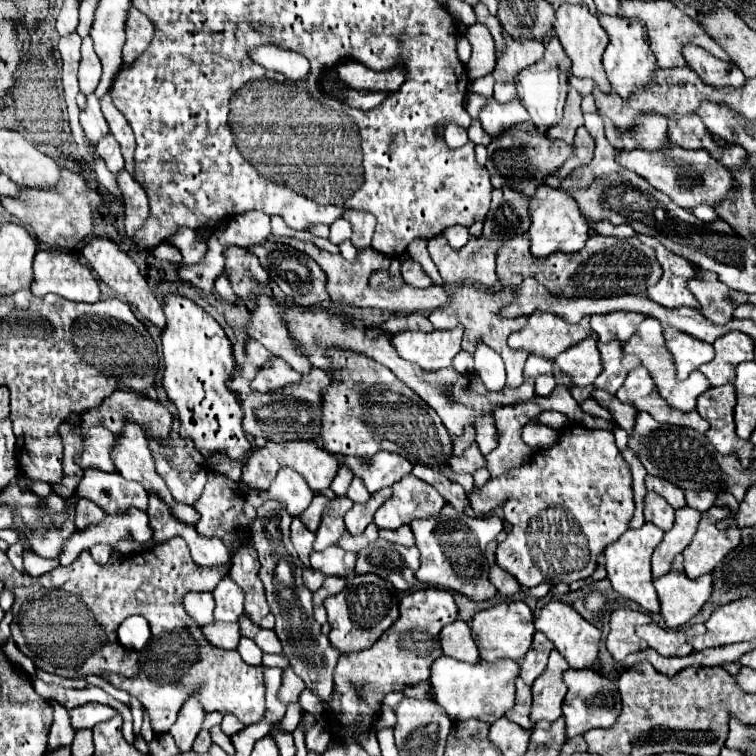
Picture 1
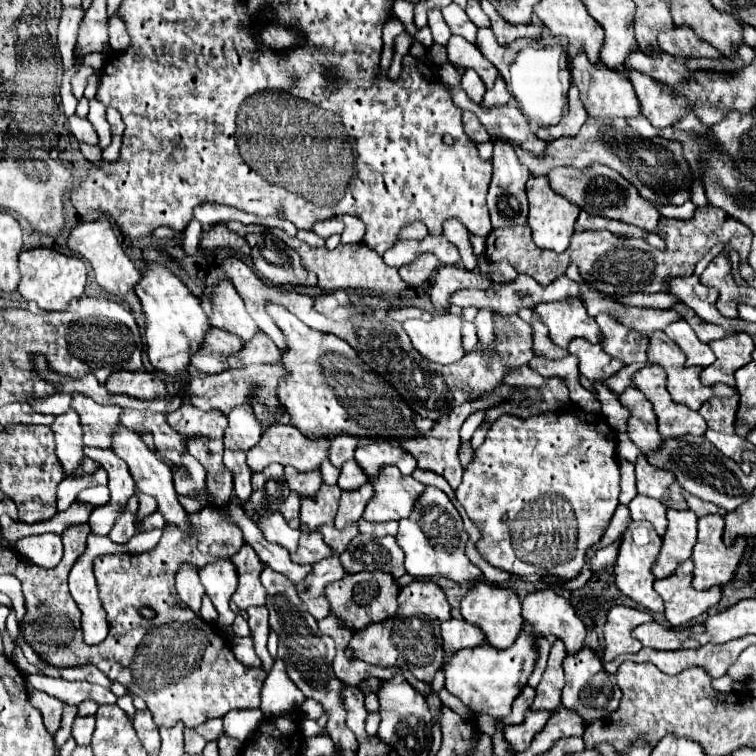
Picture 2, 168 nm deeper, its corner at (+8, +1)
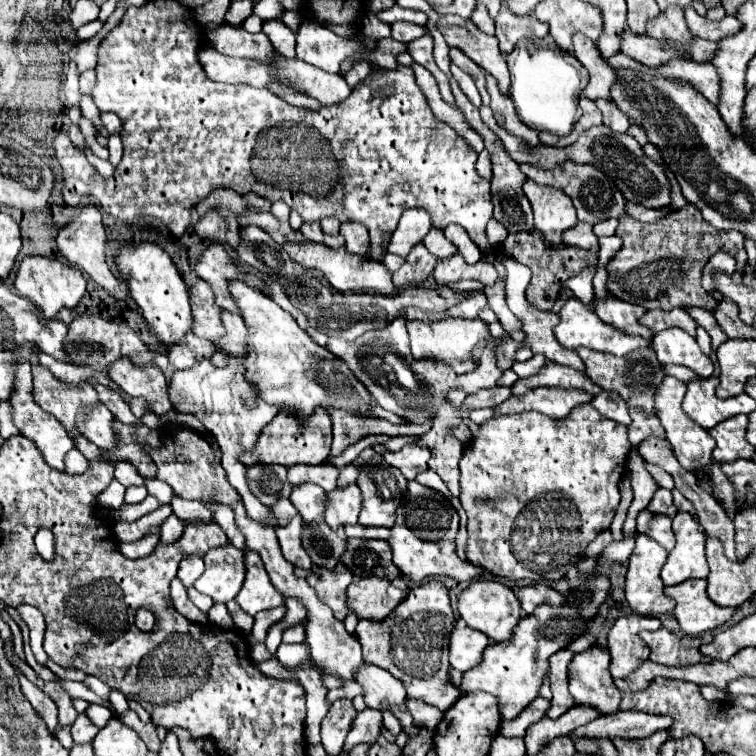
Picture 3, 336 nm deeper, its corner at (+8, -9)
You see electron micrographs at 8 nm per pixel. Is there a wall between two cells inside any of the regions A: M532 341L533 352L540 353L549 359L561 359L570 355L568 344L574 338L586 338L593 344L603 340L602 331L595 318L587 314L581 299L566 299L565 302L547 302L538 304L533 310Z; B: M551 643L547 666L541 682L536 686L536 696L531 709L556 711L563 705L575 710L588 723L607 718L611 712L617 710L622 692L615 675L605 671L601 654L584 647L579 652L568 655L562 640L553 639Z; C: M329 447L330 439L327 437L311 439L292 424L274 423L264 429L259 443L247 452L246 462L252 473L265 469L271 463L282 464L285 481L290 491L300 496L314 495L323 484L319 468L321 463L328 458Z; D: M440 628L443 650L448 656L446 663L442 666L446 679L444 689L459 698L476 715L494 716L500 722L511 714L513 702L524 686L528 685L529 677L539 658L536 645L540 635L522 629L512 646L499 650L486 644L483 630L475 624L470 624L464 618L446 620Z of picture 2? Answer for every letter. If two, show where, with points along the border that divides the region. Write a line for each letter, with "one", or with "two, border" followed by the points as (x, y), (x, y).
A: two, border (533, 311), (546, 327), (549, 337), (557, 345), (567, 347)
B: two, border (567, 654), (561, 663), (564, 677), (560, 697), (562, 704)
C: two, border (284, 467), (292, 465), (300, 470), (318, 469)
D: two, border (485, 643), (458, 649), (448, 657)

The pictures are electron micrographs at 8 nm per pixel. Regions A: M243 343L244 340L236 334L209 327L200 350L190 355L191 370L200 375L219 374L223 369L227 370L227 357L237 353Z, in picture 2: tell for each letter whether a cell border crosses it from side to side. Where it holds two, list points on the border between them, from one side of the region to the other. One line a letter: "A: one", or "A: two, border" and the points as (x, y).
A: one

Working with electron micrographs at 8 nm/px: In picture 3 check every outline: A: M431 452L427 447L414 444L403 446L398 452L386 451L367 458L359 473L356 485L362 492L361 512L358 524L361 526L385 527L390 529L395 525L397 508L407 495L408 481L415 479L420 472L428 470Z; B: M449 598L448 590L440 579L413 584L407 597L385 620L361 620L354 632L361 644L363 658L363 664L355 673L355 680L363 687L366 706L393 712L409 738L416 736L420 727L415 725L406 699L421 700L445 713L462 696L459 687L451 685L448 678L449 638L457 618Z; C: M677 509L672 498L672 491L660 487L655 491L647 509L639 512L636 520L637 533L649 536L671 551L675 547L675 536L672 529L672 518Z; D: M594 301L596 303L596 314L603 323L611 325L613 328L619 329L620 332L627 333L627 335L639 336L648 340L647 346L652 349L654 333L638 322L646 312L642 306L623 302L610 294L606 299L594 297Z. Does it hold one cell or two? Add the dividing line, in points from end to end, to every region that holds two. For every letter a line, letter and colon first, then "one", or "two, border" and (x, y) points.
A: two, border (381, 454), (387, 463), (396, 467), (408, 480)
B: two, border (363, 663), (377, 665), (394, 675), (401, 682), (406, 698)
C: two, border (647, 509), (656, 514), (667, 515), (671, 519)
D: one

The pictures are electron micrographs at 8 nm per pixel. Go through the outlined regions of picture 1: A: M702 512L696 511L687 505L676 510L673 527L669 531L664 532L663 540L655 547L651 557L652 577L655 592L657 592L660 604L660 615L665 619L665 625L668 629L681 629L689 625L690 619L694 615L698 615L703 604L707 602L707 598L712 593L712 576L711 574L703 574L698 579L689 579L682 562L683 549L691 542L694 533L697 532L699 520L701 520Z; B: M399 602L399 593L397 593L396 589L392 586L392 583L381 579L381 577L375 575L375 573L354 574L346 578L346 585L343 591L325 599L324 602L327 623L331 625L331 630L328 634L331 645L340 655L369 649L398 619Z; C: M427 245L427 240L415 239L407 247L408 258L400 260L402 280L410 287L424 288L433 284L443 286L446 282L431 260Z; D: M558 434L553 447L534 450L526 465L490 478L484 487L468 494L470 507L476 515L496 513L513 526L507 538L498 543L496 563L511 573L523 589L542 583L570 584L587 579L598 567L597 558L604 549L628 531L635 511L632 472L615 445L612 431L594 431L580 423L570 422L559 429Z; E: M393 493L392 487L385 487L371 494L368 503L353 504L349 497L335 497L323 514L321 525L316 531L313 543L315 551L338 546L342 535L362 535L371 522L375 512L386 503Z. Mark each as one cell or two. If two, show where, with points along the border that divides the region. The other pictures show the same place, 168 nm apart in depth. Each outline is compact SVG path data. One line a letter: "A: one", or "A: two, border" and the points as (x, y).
A: two, border (681, 554), (678, 553), (673, 558), (673, 562), (667, 572), (654, 579)
B: one
C: two, border (408, 258), (412, 258), (434, 283)
D: one
E: two, border (354, 504), (343, 516), (347, 532)

